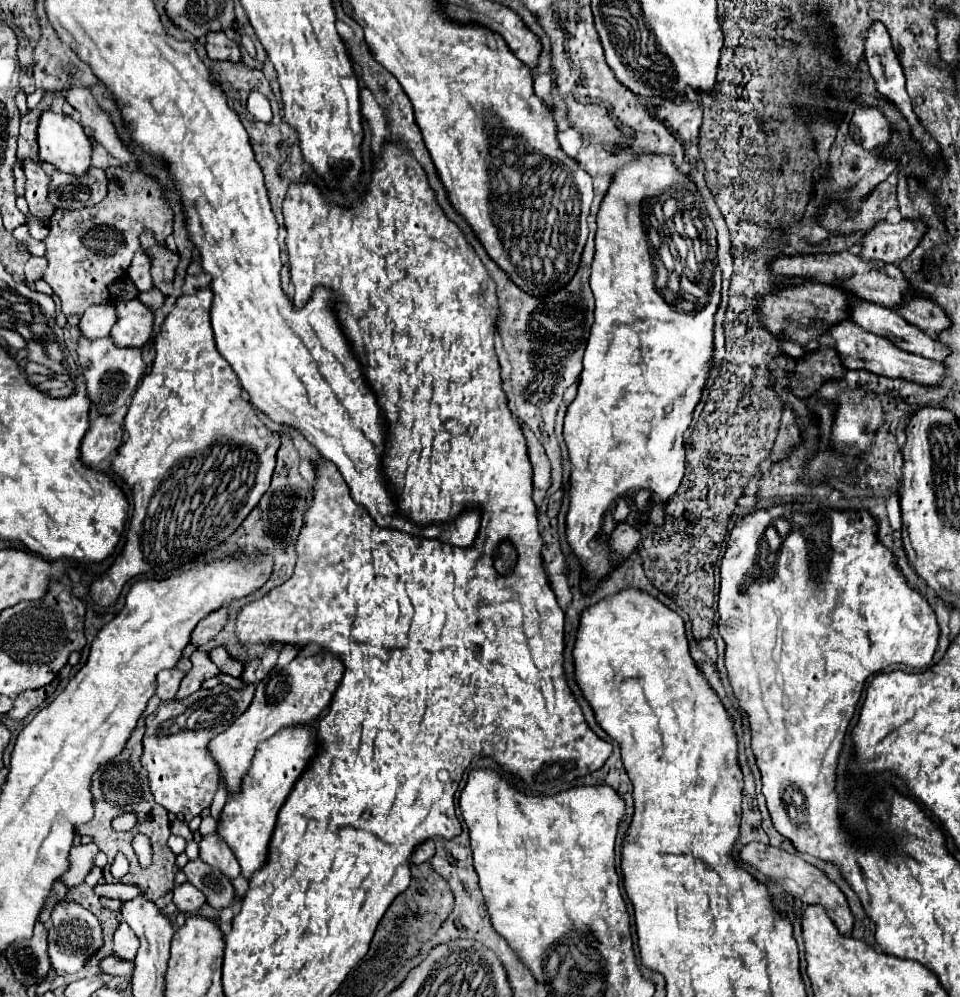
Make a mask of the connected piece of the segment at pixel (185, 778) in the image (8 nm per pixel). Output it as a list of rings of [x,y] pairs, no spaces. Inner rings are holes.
[[[216,685],[212,689],[198,689],[182,701],[164,701],[146,717],[140,759],[142,767],[148,771],[148,785],[158,805],[166,807],[170,813],[182,813],[186,823],[212,805],[218,789],[218,769],[210,759],[206,745],[248,709],[252,697],[254,685],[246,685],[238,691],[226,685]]]

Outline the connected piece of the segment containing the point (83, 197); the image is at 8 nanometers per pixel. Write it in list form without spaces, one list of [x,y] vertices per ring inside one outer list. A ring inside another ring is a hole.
[[[90,167],[82,177],[54,171],[50,177],[50,203],[56,209],[82,209],[100,203],[108,193],[102,169]]]

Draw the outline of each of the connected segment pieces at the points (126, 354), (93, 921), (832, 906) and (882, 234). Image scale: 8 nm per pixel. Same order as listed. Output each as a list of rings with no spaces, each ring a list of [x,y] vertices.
[[[110,337],[88,341],[80,339],[78,341],[78,357],[80,365],[84,369],[84,379],[86,379],[86,393],[98,411],[98,415],[112,415],[118,407],[128,403],[128,397],[132,397],[138,381],[144,375],[144,361],[140,349],[118,349],[112,345]]]
[[[58,903],[52,911],[52,927],[48,931],[48,945],[50,945],[48,953],[50,953],[52,969],[60,975],[76,973],[78,969],[82,969],[86,959],[102,945],[100,923],[90,911],[86,911],[84,907],[76,903]]]
[[[748,843],[748,845],[744,845],[744,847],[740,849],[740,861],[744,861],[746,865],[752,865],[752,867],[758,869],[760,873],[764,873],[766,877],[778,877],[778,879],[780,879],[780,877],[788,877],[788,879],[796,881],[796,883],[802,887],[802,891],[804,891],[804,893],[800,895],[800,897],[802,897],[802,903],[810,903],[810,905],[812,905],[812,903],[818,903],[818,905],[822,905],[822,907],[826,909],[828,917],[836,923],[836,927],[838,927],[840,933],[850,933],[850,931],[852,931],[854,917],[852,917],[852,913],[850,913],[848,901],[846,901],[844,893],[838,889],[838,885],[832,883],[822,869],[814,867],[812,863],[804,861],[804,859],[798,857],[798,855],[792,855],[792,853],[784,851],[782,847],[772,847],[772,845],[764,845],[764,843]]]
[[[902,219],[898,225],[880,221],[862,237],[862,261],[880,261],[884,265],[898,265],[906,259],[922,239],[922,223]]]

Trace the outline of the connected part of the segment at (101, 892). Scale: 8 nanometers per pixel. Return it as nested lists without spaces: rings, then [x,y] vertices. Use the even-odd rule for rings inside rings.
[[[116,883],[116,885],[96,885],[94,887],[94,893],[98,897],[108,897],[108,899],[120,899],[120,901],[130,901],[138,895],[142,895],[142,891],[138,891],[136,887],[130,887],[130,885],[122,885],[122,883]]]

